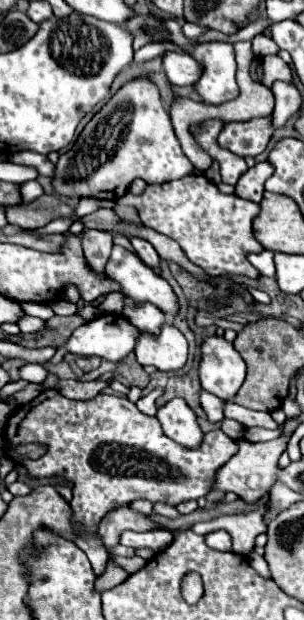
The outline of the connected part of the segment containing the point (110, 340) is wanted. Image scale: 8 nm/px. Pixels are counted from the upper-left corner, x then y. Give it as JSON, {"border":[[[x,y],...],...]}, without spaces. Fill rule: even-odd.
{"border":[[[101,314],[89,324],[79,326],[67,344],[57,348],[51,360],[61,362],[65,354],[77,356],[99,356],[111,362],[123,360],[129,352],[133,352],[137,340],[137,328],[129,324],[119,314]]]}

